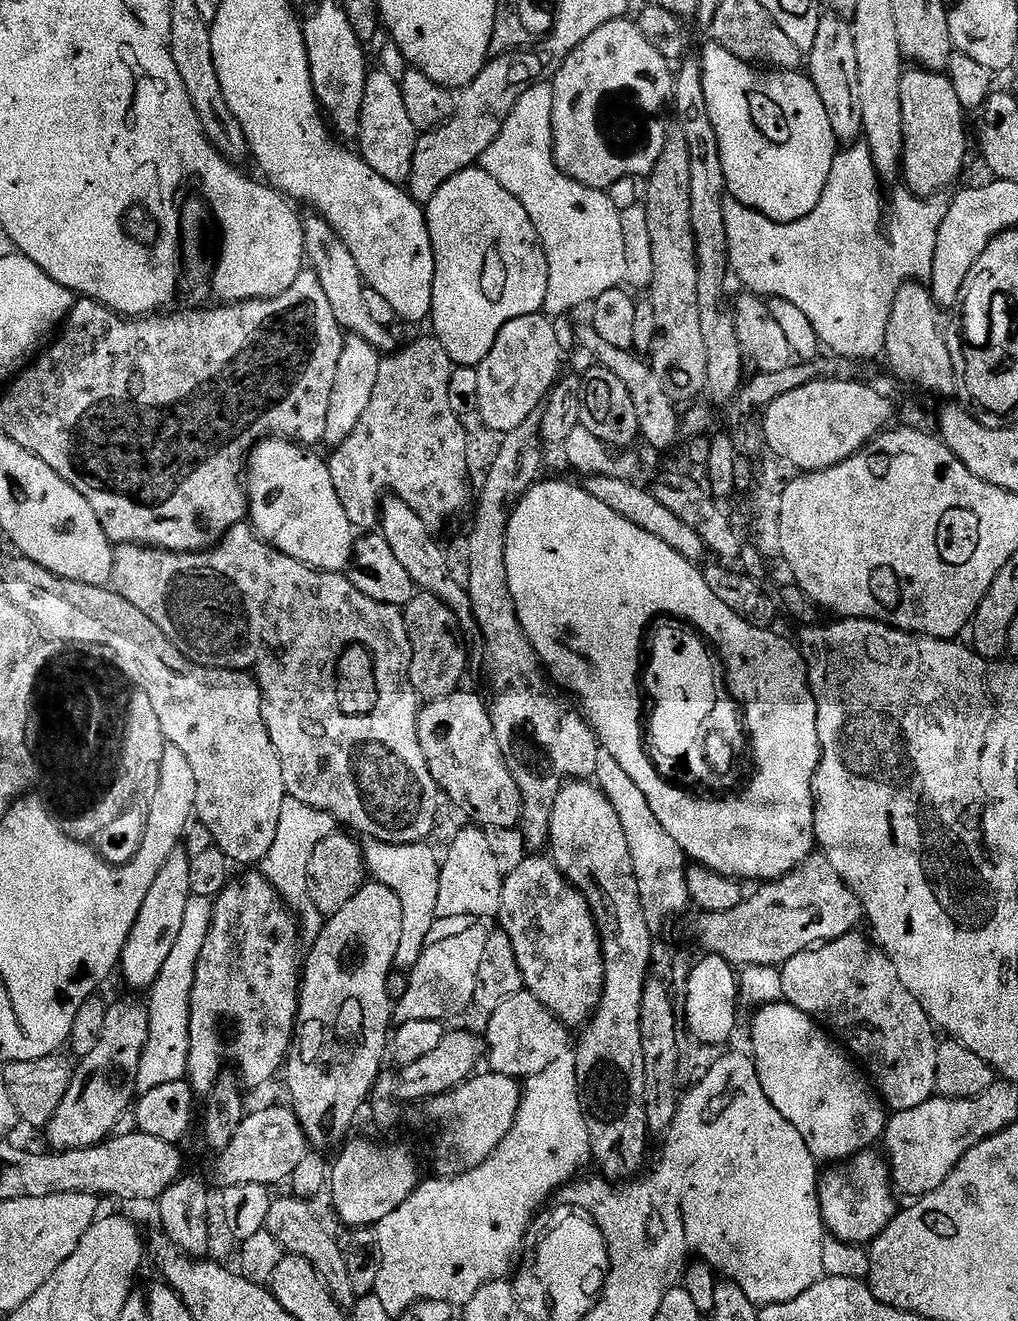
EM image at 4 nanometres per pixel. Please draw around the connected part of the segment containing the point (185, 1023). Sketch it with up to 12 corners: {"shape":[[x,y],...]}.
{"shape":[[192,896],[147,993],[137,1093],[187,1077],[213,901]]}

